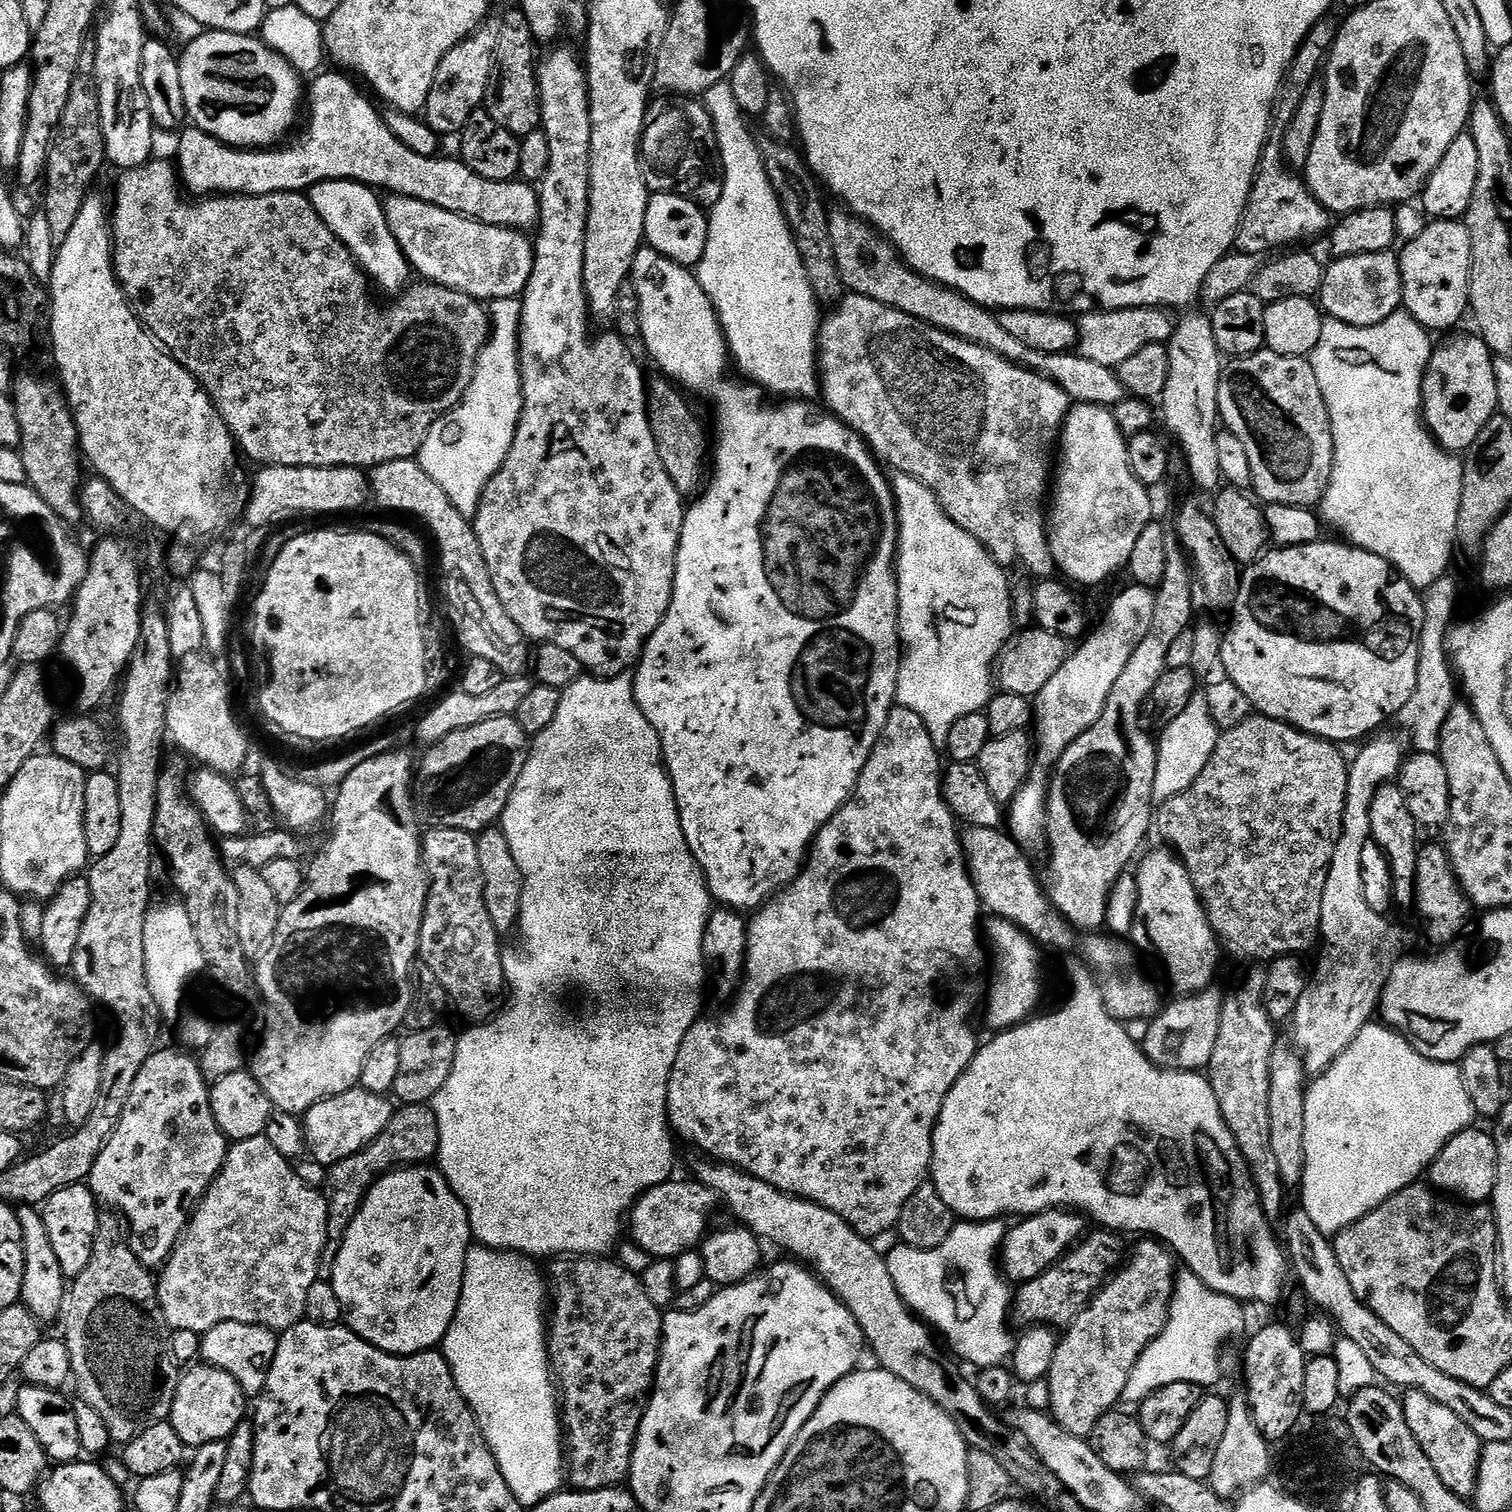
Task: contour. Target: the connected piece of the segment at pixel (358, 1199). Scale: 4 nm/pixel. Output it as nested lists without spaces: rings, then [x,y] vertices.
[[[401,1103],[393,1111],[390,1122],[378,1138],[371,1140],[358,1154],[350,1154],[350,1158],[342,1158],[342,1162],[331,1165],[328,1172],[328,1188],[326,1199],[328,1202],[328,1240],[320,1255],[317,1281],[331,1281],[334,1262],[338,1258],[340,1244],[344,1240],[350,1222],[358,1214],[368,1192],[376,1185],[381,1176],[388,1172],[395,1172],[397,1168],[405,1166],[424,1166],[428,1160],[437,1155],[440,1150],[438,1138],[438,1118],[428,1104]]]

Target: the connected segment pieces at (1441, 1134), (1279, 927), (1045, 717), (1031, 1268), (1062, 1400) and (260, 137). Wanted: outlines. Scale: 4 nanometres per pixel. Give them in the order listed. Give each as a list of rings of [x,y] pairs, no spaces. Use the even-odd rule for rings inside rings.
[[[1369,1022],[1348,1049],[1307,1085],[1304,1117],[1302,1207],[1315,1225],[1332,1238],[1403,1188],[1413,1187],[1446,1142],[1473,1123],[1474,1109],[1464,1085],[1464,1073],[1456,1064],[1427,1060],[1399,1032],[1383,1023]]]
[[[1252,714],[1240,725],[1228,731],[1221,731],[1220,740],[1216,744],[1214,754],[1210,754],[1210,762],[1206,762],[1206,770],[1198,774],[1198,778],[1182,794],[1163,801],[1158,808],[1158,828],[1169,840],[1177,856],[1184,862],[1188,877],[1200,895],[1200,902],[1213,932],[1221,941],[1228,943],[1228,948],[1236,956],[1244,960],[1264,960],[1271,962],[1283,956],[1299,957],[1302,952],[1308,952],[1317,947],[1320,940],[1320,919],[1322,918],[1322,894],[1326,890],[1326,878],[1330,870],[1330,862],[1334,858],[1334,850],[1338,846],[1338,838],[1342,830],[1342,818],[1346,810],[1348,797],[1349,761],[1339,752],[1337,745],[1321,736],[1311,736],[1291,724],[1280,720],[1271,720],[1268,716]]]
[[[1137,583],[1131,587],[1122,589],[1109,602],[1104,621],[1079,641],[1080,649],[1069,655],[1062,670],[1058,670],[1034,698],[1034,760],[1039,767],[1041,764],[1051,769],[1060,755],[1098,722],[1114,682],[1118,682],[1122,670],[1126,670],[1126,662],[1130,662],[1130,654],[1138,650],[1138,642],[1146,636],[1154,616],[1156,592]]]
[[[1052,1208],[1048,1212],[1039,1212],[1036,1216],[1021,1219],[1004,1233],[1004,1246],[1000,1249],[1002,1272],[1009,1281],[1025,1282],[1038,1278],[1040,1274],[1056,1266],[1065,1256],[1081,1243],[1085,1217],[1076,1210]]]
[[[1155,1238],[1141,1240],[1144,1241],[1133,1250],[1132,1257],[1129,1260],[1127,1257],[1111,1273],[1107,1283],[1077,1314],[1076,1320],[1067,1326],[1063,1333],[1065,1336],[1059,1337],[1053,1364],[1046,1377],[1048,1400],[1052,1403],[1050,1414],[1075,1436],[1091,1437],[1098,1426],[1098,1418],[1113,1411],[1121,1403],[1126,1382],[1139,1356],[1162,1334],[1168,1321],[1168,1307],[1172,1305],[1172,1295],[1176,1289],[1178,1260],[1161,1241]]]
[[[201,31],[197,40],[188,44],[188,49],[179,53],[182,74],[182,94],[188,111],[187,119],[206,134],[218,138],[223,144],[234,148],[268,146],[296,120],[296,111],[302,108],[301,73],[293,68],[285,56],[279,56],[263,39],[255,35],[239,36],[229,32]]]

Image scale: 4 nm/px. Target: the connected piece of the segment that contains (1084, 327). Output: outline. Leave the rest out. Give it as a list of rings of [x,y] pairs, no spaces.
[[[1119,308],[1118,310],[1093,310],[1083,313],[1078,320],[1078,352],[1098,362],[1101,366],[1117,369],[1126,358],[1138,354],[1142,346],[1167,345],[1174,331],[1174,320],[1162,308]]]

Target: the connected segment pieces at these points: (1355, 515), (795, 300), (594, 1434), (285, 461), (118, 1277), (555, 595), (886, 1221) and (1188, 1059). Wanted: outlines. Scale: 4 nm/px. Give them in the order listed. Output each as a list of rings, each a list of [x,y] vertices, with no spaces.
[[[1398,310],[1390,314],[1378,326],[1369,328],[1355,328],[1349,324],[1343,324],[1340,320],[1325,319],[1322,326],[1322,338],[1318,338],[1318,346],[1314,346],[1311,354],[1312,369],[1318,378],[1318,386],[1322,390],[1322,398],[1326,402],[1326,410],[1332,427],[1334,438],[1334,466],[1330,474],[1328,489],[1320,499],[1318,505],[1319,515],[1323,523],[1341,532],[1343,539],[1351,544],[1353,548],[1361,548],[1370,554],[1378,554],[1386,563],[1392,565],[1404,579],[1409,580],[1418,590],[1426,589],[1434,585],[1434,582],[1443,576],[1449,575],[1452,564],[1452,548],[1457,547],[1456,527],[1458,526],[1458,506],[1462,502],[1462,478],[1464,477],[1464,466],[1459,455],[1448,452],[1437,444],[1436,439],[1428,431],[1424,423],[1424,371],[1428,369],[1428,363],[1434,351],[1434,340],[1429,329],[1418,323],[1407,310]]]
[[[728,82],[716,84],[706,93],[706,107],[712,115],[712,125],[716,127],[716,146],[720,157],[720,166],[724,178],[722,194],[716,204],[711,205],[710,215],[708,216],[708,237],[706,238],[706,250],[702,254],[700,263],[695,265],[694,275],[699,280],[702,290],[710,298],[710,302],[716,307],[716,317],[724,327],[724,336],[728,340],[728,351],[731,359],[745,372],[751,383],[759,386],[765,393],[771,394],[776,398],[812,398],[818,392],[818,337],[820,335],[820,326],[822,323],[821,305],[818,303],[814,290],[811,288],[810,278],[804,269],[802,258],[800,257],[798,246],[795,244],[795,238],[792,235],[791,227],[788,225],[787,216],[783,212],[783,206],[776,196],[774,186],[770,184],[770,178],[766,174],[764,160],[760,157],[760,150],[754,136],[744,129],[745,113],[736,101],[734,90]]]
[[[556,1258],[551,1261],[552,1269],[546,1272],[550,1285],[550,1323],[546,1328],[548,1359],[562,1389],[566,1476],[576,1490],[620,1486],[627,1481],[636,1435],[656,1382],[656,1367],[660,1365],[661,1309],[647,1297],[639,1275],[608,1259],[612,1258]]]
[[[155,158],[137,168],[123,169],[119,176],[116,208],[114,204],[110,212],[110,227],[114,241],[112,265],[116,268],[116,277],[124,296],[141,324],[152,333],[153,340],[208,393],[243,455],[245,452],[250,459],[257,460],[260,466],[361,470],[371,470],[386,462],[419,457],[420,447],[426,442],[426,434],[434,422],[438,422],[438,418],[445,416],[463,400],[474,378],[480,351],[488,341],[490,331],[490,312],[481,301],[441,284],[419,282],[399,293],[393,299],[396,300],[393,304],[379,308],[372,301],[373,289],[368,277],[364,275],[364,269],[357,264],[346,245],[329,230],[326,222],[322,222],[305,193],[275,192],[261,196],[221,194],[184,200],[185,193],[182,191],[177,165],[170,160]]]
[[[104,1214],[96,1227],[90,1262],[86,1270],[67,1285],[60,1307],[60,1320],[64,1324],[62,1339],[70,1350],[72,1380],[80,1391],[79,1399],[102,1418],[110,1440],[120,1446],[130,1443],[144,1428],[163,1421],[171,1413],[172,1393],[182,1375],[172,1358],[161,1321],[148,1313],[148,1296],[150,1300],[153,1284],[153,1273],[132,1253],[132,1245],[121,1221],[115,1215]]]
[[[556,48],[548,57],[539,61],[536,69],[536,85],[540,91],[540,123],[542,131],[546,134],[546,138],[550,142],[550,166],[546,170],[543,180],[538,184],[538,195],[540,198],[540,218],[538,221],[538,231],[534,236],[534,259],[532,262],[532,277],[530,282],[522,293],[522,318],[520,319],[520,381],[522,382],[522,398],[524,405],[520,411],[520,421],[516,427],[514,434],[514,442],[510,446],[510,454],[506,454],[506,462],[498,470],[498,474],[494,474],[494,478],[490,478],[490,482],[486,486],[486,490],[480,499],[480,505],[474,517],[474,527],[476,529],[476,537],[478,538],[478,546],[482,546],[482,558],[485,566],[488,567],[487,579],[492,580],[492,588],[495,599],[500,601],[500,607],[503,615],[508,615],[526,635],[532,639],[532,642],[542,644],[553,644],[554,646],[562,646],[562,650],[570,650],[570,654],[574,654],[574,658],[578,658],[581,669],[587,670],[591,675],[601,678],[610,676],[619,676],[627,673],[629,669],[637,663],[638,657],[644,651],[644,643],[654,634],[654,630],[658,630],[658,626],[662,622],[662,618],[668,613],[668,607],[672,601],[672,591],[674,590],[674,574],[676,573],[676,555],[680,549],[680,535],[682,534],[682,526],[684,525],[684,513],[686,511],[685,497],[681,496],[679,490],[674,486],[674,482],[670,482],[670,474],[666,474],[666,466],[662,466],[662,458],[658,458],[658,446],[654,442],[654,434],[650,430],[650,418],[648,417],[648,394],[646,391],[646,372],[640,369],[638,361],[632,357],[632,352],[628,349],[628,344],[616,332],[604,332],[601,336],[592,337],[592,328],[588,325],[590,321],[590,313],[588,311],[588,295],[584,289],[584,247],[586,246],[586,222],[588,221],[588,199],[590,198],[590,110],[588,109],[588,77],[586,75],[585,65],[571,52],[568,48]]]
[[[893,707],[886,718],[886,726],[882,726],[882,734],[878,738],[878,742],[858,778],[856,791],[853,792],[852,799],[832,815],[830,822],[826,822],[820,827],[820,833],[816,835],[816,839],[812,842],[810,855],[807,857],[804,867],[800,869],[799,876],[791,884],[781,888],[771,900],[761,904],[759,908],[751,913],[748,920],[748,957],[744,959],[744,975],[736,995],[732,997],[727,1005],[727,1008],[729,1007],[728,1012],[722,1013],[721,1016],[712,1016],[709,1020],[701,1018],[697,1020],[694,1026],[690,1026],[686,1038],[682,1038],[678,1058],[674,1058],[674,1066],[668,1079],[668,1123],[671,1131],[679,1139],[681,1136],[686,1143],[693,1144],[694,1147],[701,1148],[704,1152],[709,1152],[712,1155],[709,1157],[733,1165],[739,1168],[741,1172],[746,1172],[749,1176],[774,1186],[779,1192],[784,1192],[788,1196],[799,1196],[801,1200],[809,1200],[826,1210],[834,1210],[834,1214],[838,1214],[859,1236],[869,1238],[877,1238],[876,1236],[882,1235],[883,1232],[890,1231],[891,1233],[897,1227],[899,1216],[902,1214],[906,1202],[909,1202],[915,1191],[929,1179],[932,1167],[932,1139],[934,1138],[934,1130],[940,1117],[940,1111],[954,1086],[954,1082],[958,1082],[958,1078],[962,1078],[962,1074],[970,1066],[972,1059],[976,1057],[978,1047],[976,1028],[972,1025],[972,1004],[966,997],[960,996],[960,991],[963,990],[964,983],[967,982],[968,975],[972,972],[972,963],[975,962],[976,955],[980,952],[980,936],[982,940],[980,912],[982,913],[982,905],[976,884],[972,877],[969,876],[965,853],[961,849],[961,837],[958,835],[958,831],[956,832],[958,821],[944,800],[942,763],[940,764],[940,756],[936,752],[939,752],[938,745],[932,741],[932,736],[928,732],[928,727],[922,722],[922,718],[918,718],[918,714],[914,714],[914,710],[909,708]]]
[[[1210,986],[1201,992],[1177,997],[1176,1001],[1170,1005],[1167,1003],[1158,1015],[1151,1019],[1148,1034],[1142,1043],[1144,1055],[1160,1068],[1172,1071],[1201,1071],[1205,1069],[1211,1060],[1218,1038],[1223,995],[1222,990],[1219,991],[1216,986]]]

